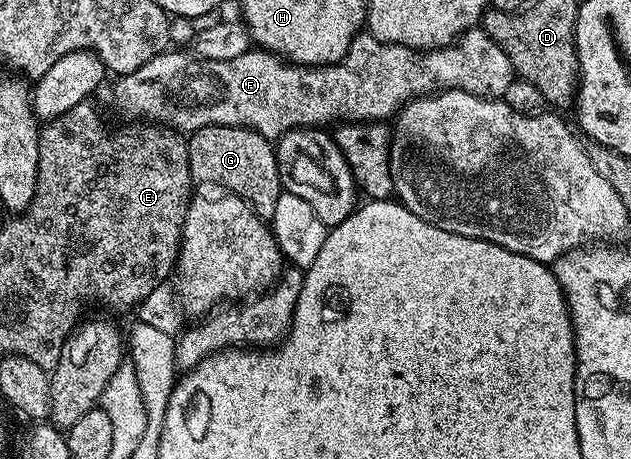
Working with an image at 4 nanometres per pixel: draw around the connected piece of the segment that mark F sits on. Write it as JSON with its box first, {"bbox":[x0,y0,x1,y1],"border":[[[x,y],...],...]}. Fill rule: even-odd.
{"bbox":[112,28,514,140],"border":[[[482,28],[468,30],[465,34],[460,35],[455,42],[451,42],[448,46],[443,46],[437,50],[415,50],[414,48],[406,48],[405,46],[378,40],[373,34],[361,32],[356,35],[356,38],[350,44],[350,48],[346,52],[346,56],[343,60],[330,64],[329,66],[298,66],[295,62],[281,58],[279,54],[271,54],[269,50],[263,48],[250,49],[242,56],[234,56],[234,60],[206,60],[205,58],[197,57],[196,54],[192,52],[183,54],[180,50],[183,49],[169,49],[163,54],[154,56],[154,60],[142,64],[142,68],[138,68],[133,74],[121,74],[115,79],[116,83],[112,86],[112,98],[116,101],[117,108],[120,109],[126,117],[136,118],[132,120],[144,119],[149,123],[159,124],[181,132],[201,130],[207,126],[245,126],[254,132],[258,132],[263,138],[277,140],[291,130],[300,127],[328,128],[333,124],[343,124],[346,122],[384,122],[399,114],[400,111],[403,110],[404,105],[412,101],[413,98],[422,98],[425,94],[439,94],[441,90],[461,90],[462,92],[470,92],[479,98],[494,98],[500,100],[503,99],[506,88],[510,88],[514,77],[514,71],[510,64],[510,56],[506,56],[506,52],[502,52],[502,48],[498,48],[498,44],[494,44],[492,37]]]}

